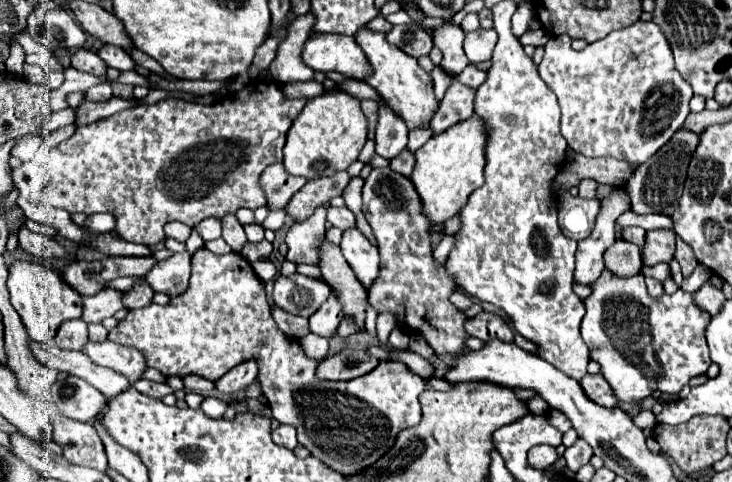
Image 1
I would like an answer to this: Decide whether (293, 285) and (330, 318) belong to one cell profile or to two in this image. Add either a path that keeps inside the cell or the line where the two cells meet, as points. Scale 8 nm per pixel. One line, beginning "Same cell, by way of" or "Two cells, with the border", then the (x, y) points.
Two cells, with the border (309, 319), (322, 304), (328, 301), (331, 293)

